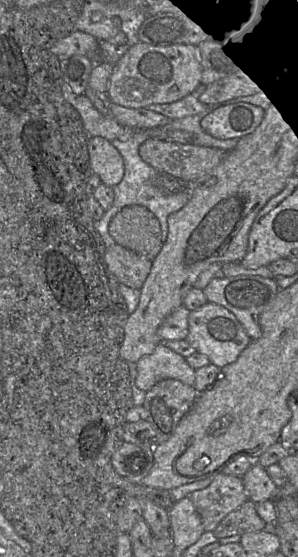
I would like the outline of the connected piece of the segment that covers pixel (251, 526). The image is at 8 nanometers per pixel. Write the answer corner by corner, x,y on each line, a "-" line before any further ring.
246,501
242,506
229,513
213,531
214,536
220,540
223,538
240,535
248,532
263,531
266,523
256,511
256,505
252,501

